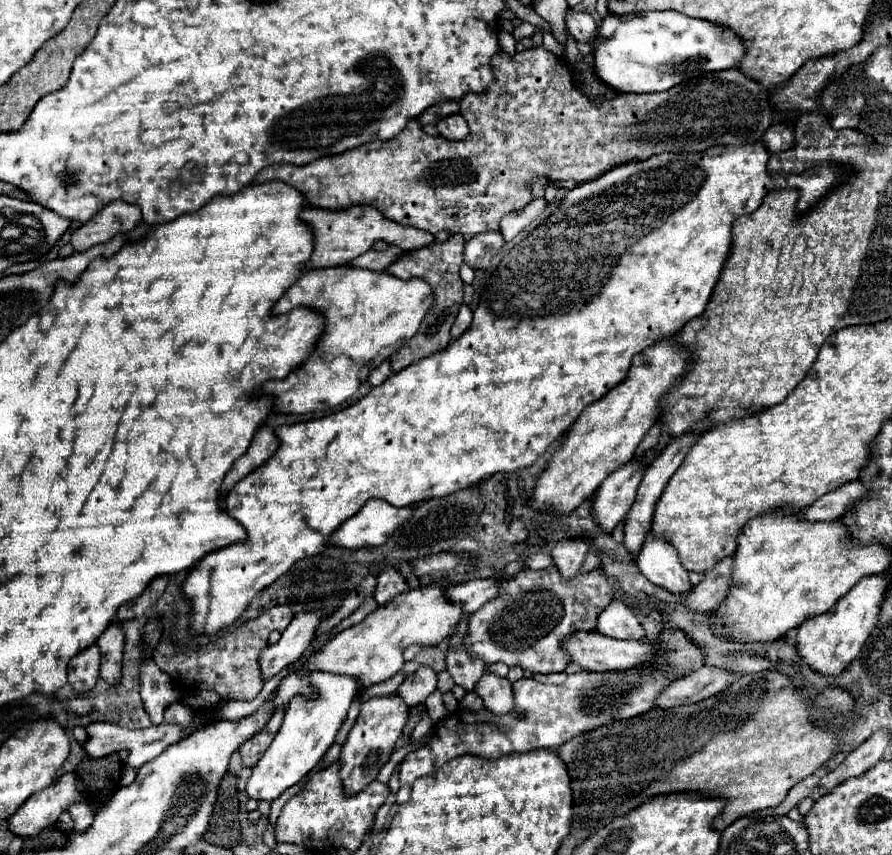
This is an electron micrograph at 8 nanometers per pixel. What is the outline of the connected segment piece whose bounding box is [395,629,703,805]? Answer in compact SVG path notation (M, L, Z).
M671 629L671 633L659 633L655 647L659 661L665 661L663 669L655 669L655 673L579 671L569 675L563 685L543 685L531 677L521 677L511 683L515 701L513 711L507 715L495 715L485 707L479 709L473 713L475 733L469 733L473 725L465 723L465 715L447 715L435 723L433 737L401 761L401 789L395 793L397 805L403 805L409 799L415 779L433 775L447 761L459 755L471 753L487 759L497 759L513 751L529 751L537 747L559 749L559 745L565 745L579 733L587 733L611 721L623 721L627 717L639 717L639 713L647 713L647 709L655 707L655 697L659 697L659 693L663 693L669 683L697 671L703 665L703 651L699 651L699 645L689 641L687 633L679 633L679 629Z

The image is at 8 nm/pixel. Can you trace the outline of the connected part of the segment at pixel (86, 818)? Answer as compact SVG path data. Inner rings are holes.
M75 803L71 809L67 809L75 821L75 831L85 831L93 823L93 813L87 803Z

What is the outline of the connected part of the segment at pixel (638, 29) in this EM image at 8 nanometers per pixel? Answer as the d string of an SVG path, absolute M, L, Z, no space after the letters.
M651 11L625 17L607 37L601 37L593 53L599 79L621 93L665 91L705 71L739 67L747 55L741 37L713 21L693 19L677 11Z

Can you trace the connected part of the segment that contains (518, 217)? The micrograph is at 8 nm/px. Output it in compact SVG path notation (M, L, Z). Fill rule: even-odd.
M541 197L541 199L533 199L527 207L515 211L515 213L509 213L507 217L501 219L501 235L505 237L505 241L513 241L519 233L523 233L529 223L533 223L543 211L547 209L547 201Z

